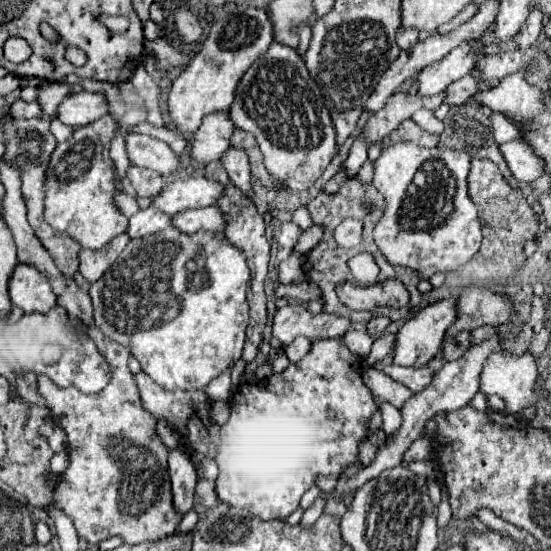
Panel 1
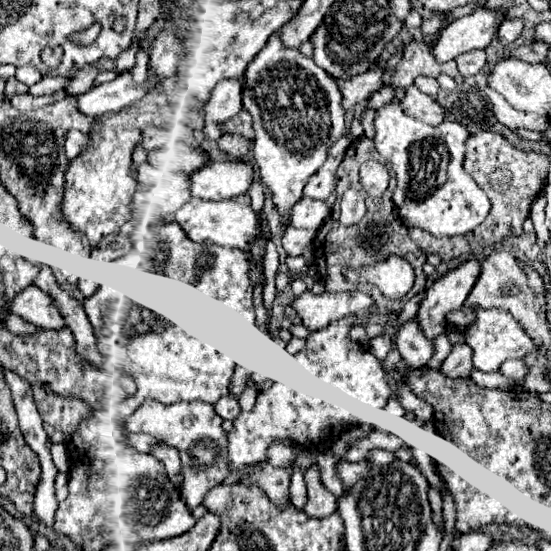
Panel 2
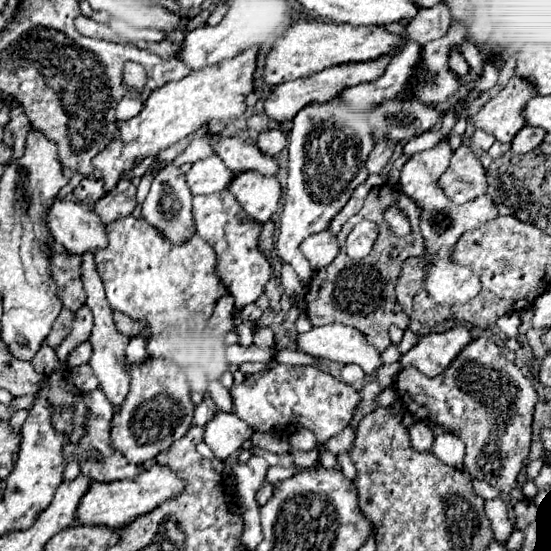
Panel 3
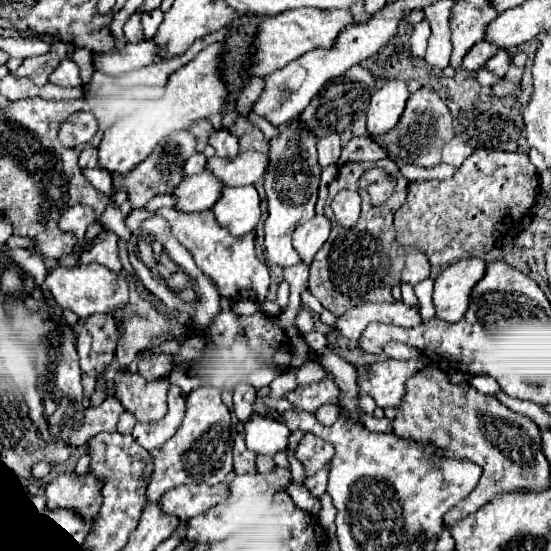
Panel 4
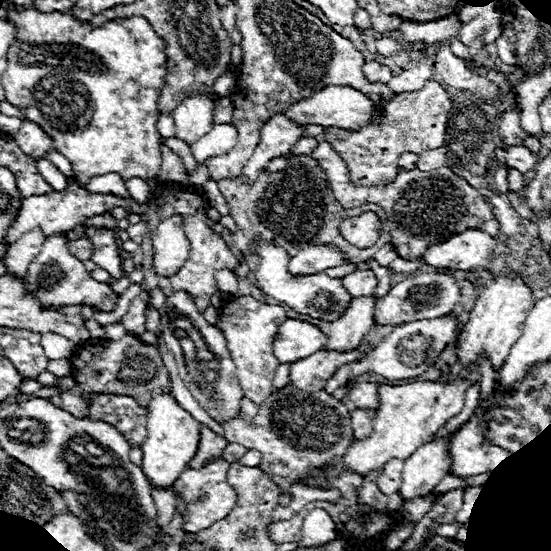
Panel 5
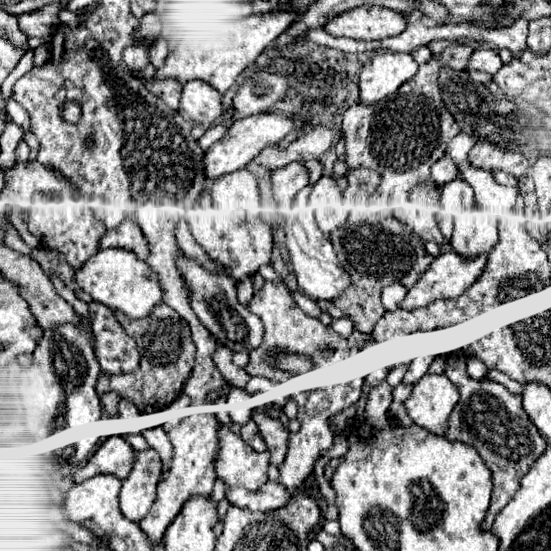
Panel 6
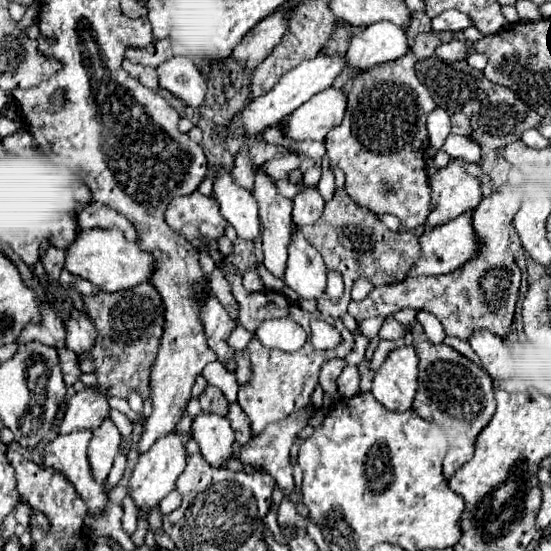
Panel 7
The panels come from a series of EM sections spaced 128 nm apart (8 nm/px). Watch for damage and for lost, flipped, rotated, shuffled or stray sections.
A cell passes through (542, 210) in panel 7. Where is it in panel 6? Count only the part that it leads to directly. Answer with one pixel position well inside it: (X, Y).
(548, 174)

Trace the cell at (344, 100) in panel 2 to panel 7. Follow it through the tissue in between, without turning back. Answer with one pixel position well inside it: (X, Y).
(276, 212)

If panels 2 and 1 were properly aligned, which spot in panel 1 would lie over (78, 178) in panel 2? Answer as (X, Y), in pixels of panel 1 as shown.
(77, 177)

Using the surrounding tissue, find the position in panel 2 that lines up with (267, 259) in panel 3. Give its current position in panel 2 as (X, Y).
(269, 244)

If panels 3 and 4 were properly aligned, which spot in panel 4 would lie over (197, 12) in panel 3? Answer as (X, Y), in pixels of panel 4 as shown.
(122, 48)

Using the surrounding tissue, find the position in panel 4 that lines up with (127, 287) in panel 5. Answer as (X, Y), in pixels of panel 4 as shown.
(226, 386)

